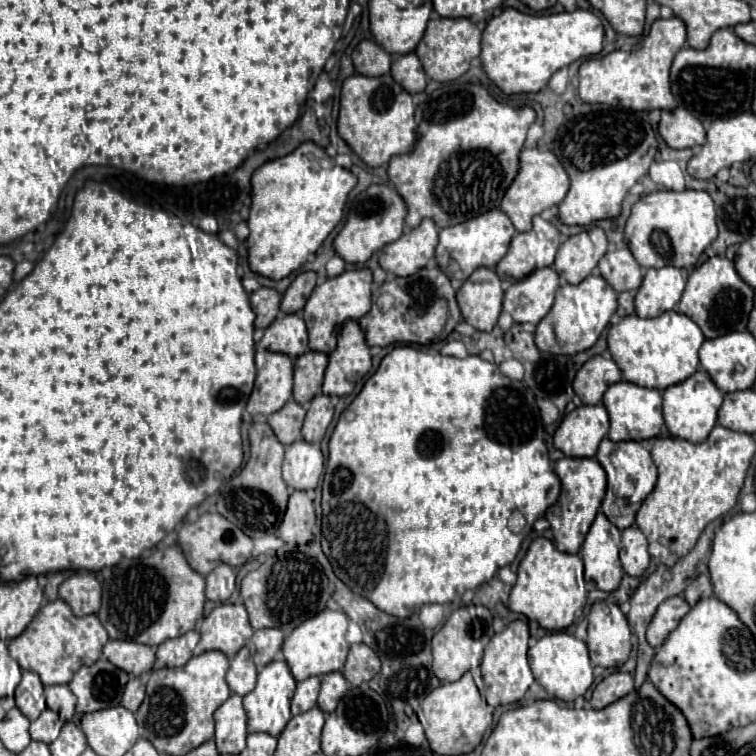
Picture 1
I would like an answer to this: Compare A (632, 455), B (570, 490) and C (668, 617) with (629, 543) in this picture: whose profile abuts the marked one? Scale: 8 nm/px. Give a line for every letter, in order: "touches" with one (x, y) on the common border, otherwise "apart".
A: touches (627, 527)
B: apart
C: apart

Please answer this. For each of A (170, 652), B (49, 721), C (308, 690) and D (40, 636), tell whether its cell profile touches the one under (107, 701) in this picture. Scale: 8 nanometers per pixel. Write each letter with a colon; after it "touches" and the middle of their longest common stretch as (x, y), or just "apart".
A: apart
B: apart
C: apart
D: touches (83, 666)

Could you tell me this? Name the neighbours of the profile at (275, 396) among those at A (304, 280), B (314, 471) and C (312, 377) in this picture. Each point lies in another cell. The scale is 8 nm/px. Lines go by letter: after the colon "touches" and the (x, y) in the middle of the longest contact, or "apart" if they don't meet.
A: apart
B: apart
C: touches (292, 378)

